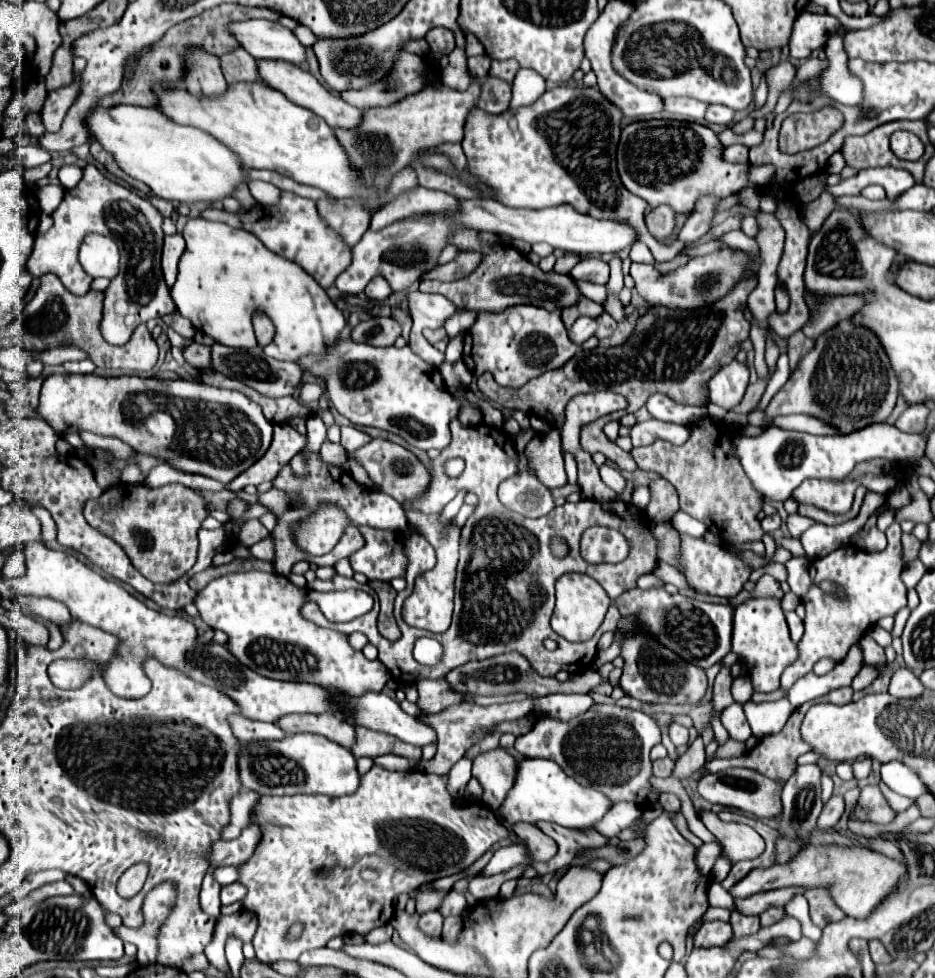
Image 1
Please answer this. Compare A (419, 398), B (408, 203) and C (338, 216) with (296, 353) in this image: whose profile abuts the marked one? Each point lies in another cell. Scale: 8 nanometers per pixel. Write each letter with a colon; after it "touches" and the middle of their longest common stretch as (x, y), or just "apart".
A: touches (321, 354)
B: apart
C: apart

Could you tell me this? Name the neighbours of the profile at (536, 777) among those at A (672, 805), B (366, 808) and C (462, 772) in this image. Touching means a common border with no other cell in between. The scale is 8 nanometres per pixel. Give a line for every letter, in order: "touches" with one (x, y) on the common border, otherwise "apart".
A: apart
B: touches (502, 819)
C: apart

